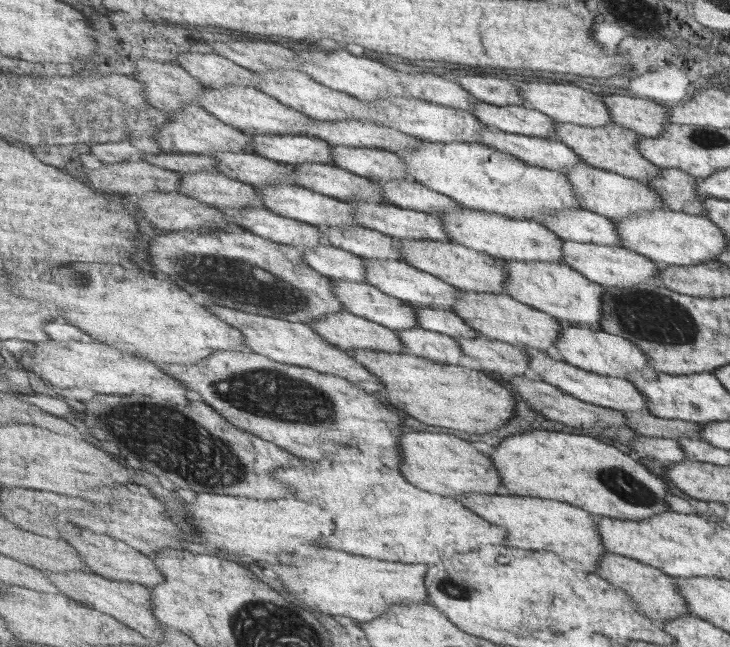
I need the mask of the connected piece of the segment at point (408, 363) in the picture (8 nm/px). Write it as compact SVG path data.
M357 348L348 353L384 382L385 391L377 387L373 390L378 391L390 407L407 413L424 424L452 428L469 434L487 434L503 428L515 416L515 392L507 390L505 383L501 384L499 380L487 376L483 369L477 371L459 365L438 363L408 352Z

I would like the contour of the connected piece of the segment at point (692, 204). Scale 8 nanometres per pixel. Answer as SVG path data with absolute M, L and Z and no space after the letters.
M660 169L660 173L651 180L646 181L648 185L660 196L664 202L664 208L679 211L685 214L703 215L703 196L698 194L698 178L687 174L679 169Z

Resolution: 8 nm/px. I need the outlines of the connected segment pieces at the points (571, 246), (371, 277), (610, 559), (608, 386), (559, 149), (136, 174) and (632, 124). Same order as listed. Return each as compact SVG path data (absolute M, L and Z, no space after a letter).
M564 241L563 263L603 287L633 287L655 284L658 268L653 260L623 246L601 246L595 243Z
M365 259L365 262L367 262L365 283L379 288L393 298L399 298L413 306L431 306L446 311L453 311L454 306L457 305L459 289L451 286L450 283L443 282L442 278L437 278L433 274L409 266L407 262L402 260Z
M607 552L595 574L601 575L611 584L626 590L626 593L633 597L638 610L652 618L655 623L661 624L666 622L666 619L677 618L690 612L674 583L674 578L655 567L620 554Z
M523 347L523 349L530 354L531 375L553 386L558 386L557 388L563 390L565 394L571 394L571 396L575 396L575 398L587 403L622 412L639 413L648 410L647 398L635 388L636 384L632 383L629 379L611 377L583 370L567 361L553 360L545 351L538 349L531 350L527 347Z
M486 127L479 143L515 155L531 166L554 171L565 171L582 162L570 146L555 138L513 134Z
M123 161L105 164L101 170L84 166L95 189L126 194L132 198L158 192L175 192L180 188L182 176L174 170L151 164L149 161Z
M604 94L615 124L636 130L645 137L658 137L666 128L668 108L632 94Z

